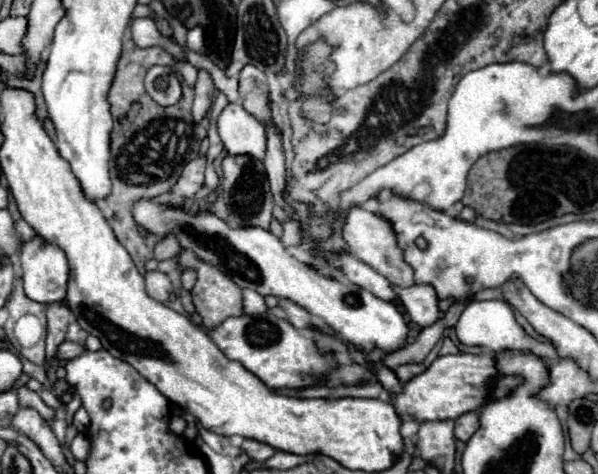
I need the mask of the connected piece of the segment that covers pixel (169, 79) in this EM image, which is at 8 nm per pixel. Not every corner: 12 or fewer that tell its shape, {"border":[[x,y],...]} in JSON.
{"border":[[152,66],[146,92],[160,106],[182,96],[178,74],[168,66]]}

